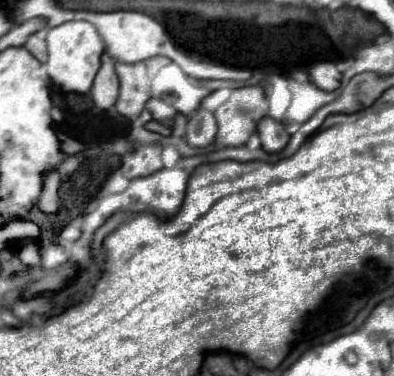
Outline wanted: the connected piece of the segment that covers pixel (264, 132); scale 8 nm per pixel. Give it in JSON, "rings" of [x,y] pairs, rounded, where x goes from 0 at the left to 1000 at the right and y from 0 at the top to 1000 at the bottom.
{"rings":[[[670,311],[655,322],[655,359],[665,375],[665,396],[675,396],[680,407],[716,402],[736,370],[721,332],[690,311]]]}

